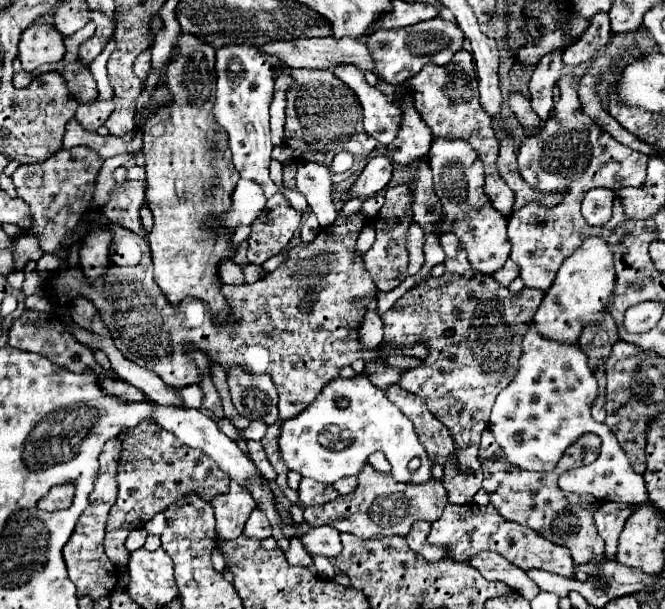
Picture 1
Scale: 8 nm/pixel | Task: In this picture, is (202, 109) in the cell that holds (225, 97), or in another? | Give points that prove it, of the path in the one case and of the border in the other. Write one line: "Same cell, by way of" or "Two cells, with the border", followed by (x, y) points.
Two cells, with the border (215, 48), (217, 83), (212, 113), (221, 130), (224, 130), (228, 136), (229, 152), (239, 178)

